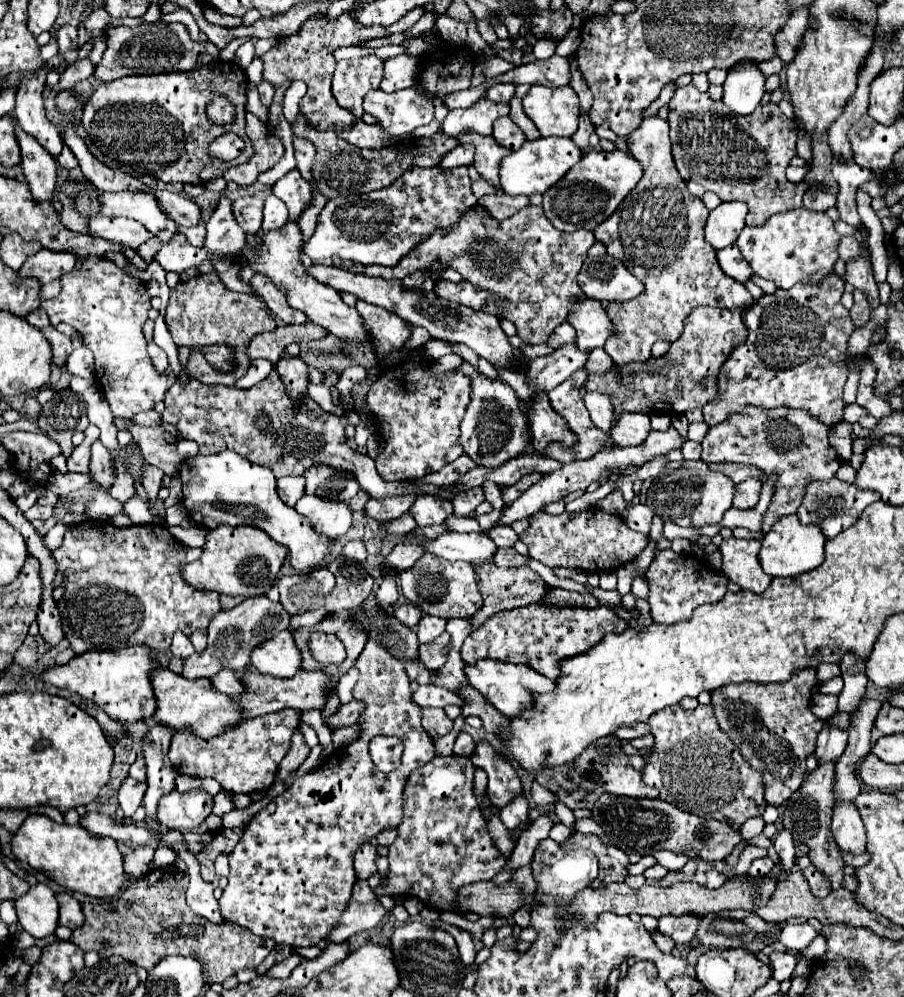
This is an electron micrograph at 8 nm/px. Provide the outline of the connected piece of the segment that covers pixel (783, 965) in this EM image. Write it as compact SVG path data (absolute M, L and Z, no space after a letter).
M775 951L769 955L769 963L773 969L773 979L777 981L787 981L797 965L797 959L793 953L783 953L783 951Z

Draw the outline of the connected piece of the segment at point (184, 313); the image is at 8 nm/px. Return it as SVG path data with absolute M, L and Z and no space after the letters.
M201 273L199 277L177 283L177 287L171 289L165 321L175 345L179 347L199 349L211 343L227 343L241 357L247 357L247 347L257 333L275 329L275 319L269 315L267 305L259 297L225 289L215 273Z

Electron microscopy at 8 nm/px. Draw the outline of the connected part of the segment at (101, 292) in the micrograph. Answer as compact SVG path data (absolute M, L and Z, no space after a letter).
M83 257L75 269L61 277L61 293L57 299L41 303L49 315L49 323L69 323L83 337L95 355L95 379L115 417L131 419L141 411L151 411L167 393L167 377L159 375L147 355L145 337L141 333L147 321L149 295L141 281L133 279L125 269L109 259Z

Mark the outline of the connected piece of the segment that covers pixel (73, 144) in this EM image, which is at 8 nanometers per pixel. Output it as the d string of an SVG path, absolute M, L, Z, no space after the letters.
M67 127L65 129L63 141L75 153L75 157L79 159L79 167L81 167L85 179L91 181L97 189L101 189L101 191L137 191L137 189L145 187L141 179L131 177L131 175L125 175L119 169L111 169L111 167L99 163L89 153L89 149L83 143L83 139L75 135L73 127Z

